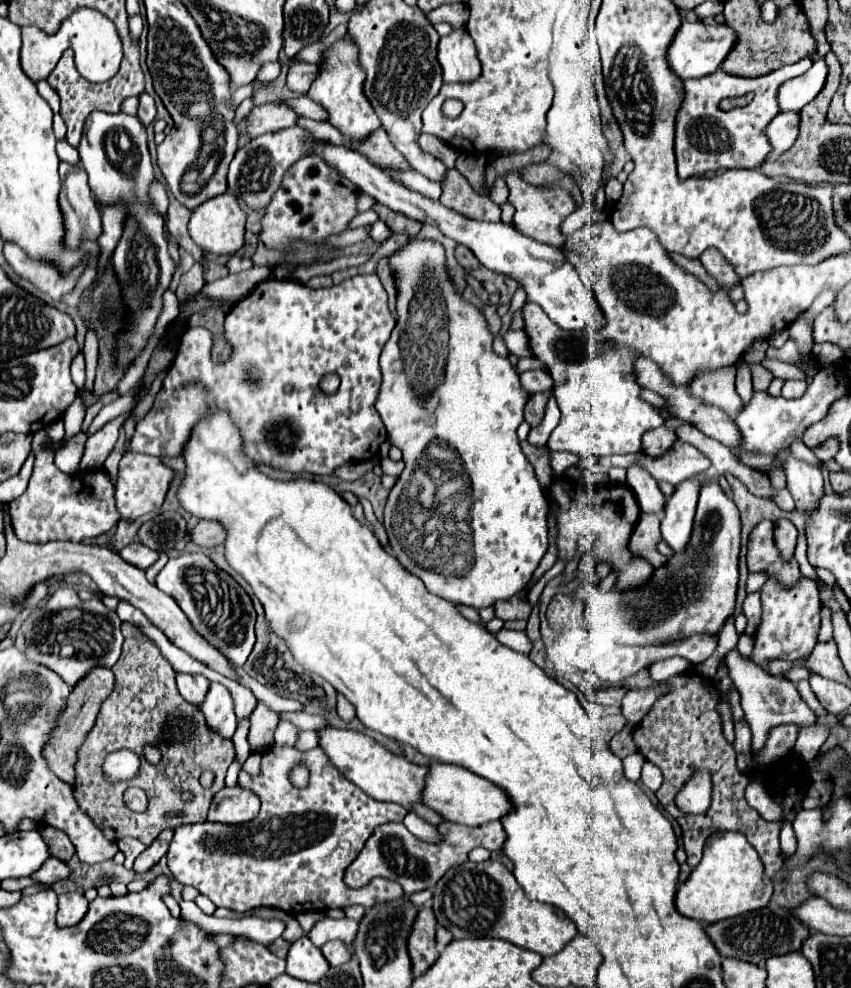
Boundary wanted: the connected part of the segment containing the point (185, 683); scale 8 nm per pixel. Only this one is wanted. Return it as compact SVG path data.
M178 673L176 681L178 681L178 691L186 701L192 701L192 705L202 705L210 685L210 681L204 675Z

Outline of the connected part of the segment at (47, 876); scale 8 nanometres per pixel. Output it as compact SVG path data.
M50 857L42 865L42 869L32 875L32 879L34 881L40 881L40 883L46 883L46 885L52 885L52 883L56 883L60 879L68 879L70 873L72 873L72 869L68 867L68 863L56 859L56 857Z

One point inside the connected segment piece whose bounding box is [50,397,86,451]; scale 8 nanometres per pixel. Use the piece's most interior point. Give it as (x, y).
(73, 417)

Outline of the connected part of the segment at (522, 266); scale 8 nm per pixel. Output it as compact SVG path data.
M332 143L320 145L316 151L318 151L318 155L322 155L328 161L328 165L336 165L336 169L340 169L340 173L344 173L344 177L348 177L352 183L360 185L360 189L366 195L376 197L380 203L388 205L390 209L400 211L412 219L418 219L420 223L436 225L446 237L452 237L456 243L466 245L484 267L520 283L524 287L528 299L538 303L544 309L544 313L558 327L562 327L566 331L592 331L594 333L606 325L604 313L598 307L594 295L584 287L576 269L566 261L566 257L560 249L532 241L530 237L518 233L512 225L504 225L502 221L500 223L484 223L484 221L468 219L462 213L444 207L440 201L432 201L432 199L424 197L422 193L408 189L400 181L382 173L378 167L374 167L366 157L362 157L356 151L350 151L346 147L338 147Z

